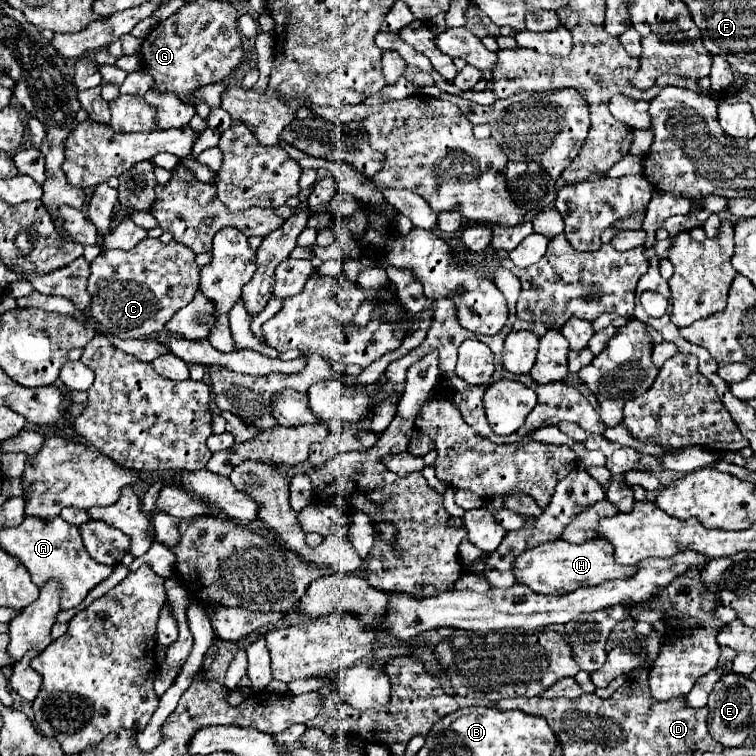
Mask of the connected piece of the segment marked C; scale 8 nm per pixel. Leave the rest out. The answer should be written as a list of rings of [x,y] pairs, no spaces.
[[[143,238],[133,250],[103,250],[91,262],[91,276],[89,276],[89,294],[93,296],[89,306],[89,316],[103,326],[105,332],[115,334],[119,338],[145,338],[163,332],[165,324],[173,318],[177,310],[187,306],[195,292],[199,290],[199,272],[201,266],[195,262],[195,254],[171,240],[163,244],[159,238]]]

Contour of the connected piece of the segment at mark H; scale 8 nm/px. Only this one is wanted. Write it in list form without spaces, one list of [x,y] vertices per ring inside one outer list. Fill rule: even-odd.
[[[605,538],[587,540],[583,544],[569,544],[565,540],[545,542],[533,550],[527,550],[515,560],[515,576],[521,584],[529,586],[539,594],[565,596],[581,586],[597,586],[607,580],[629,578],[637,574],[637,566],[621,566],[613,560],[613,546]]]

